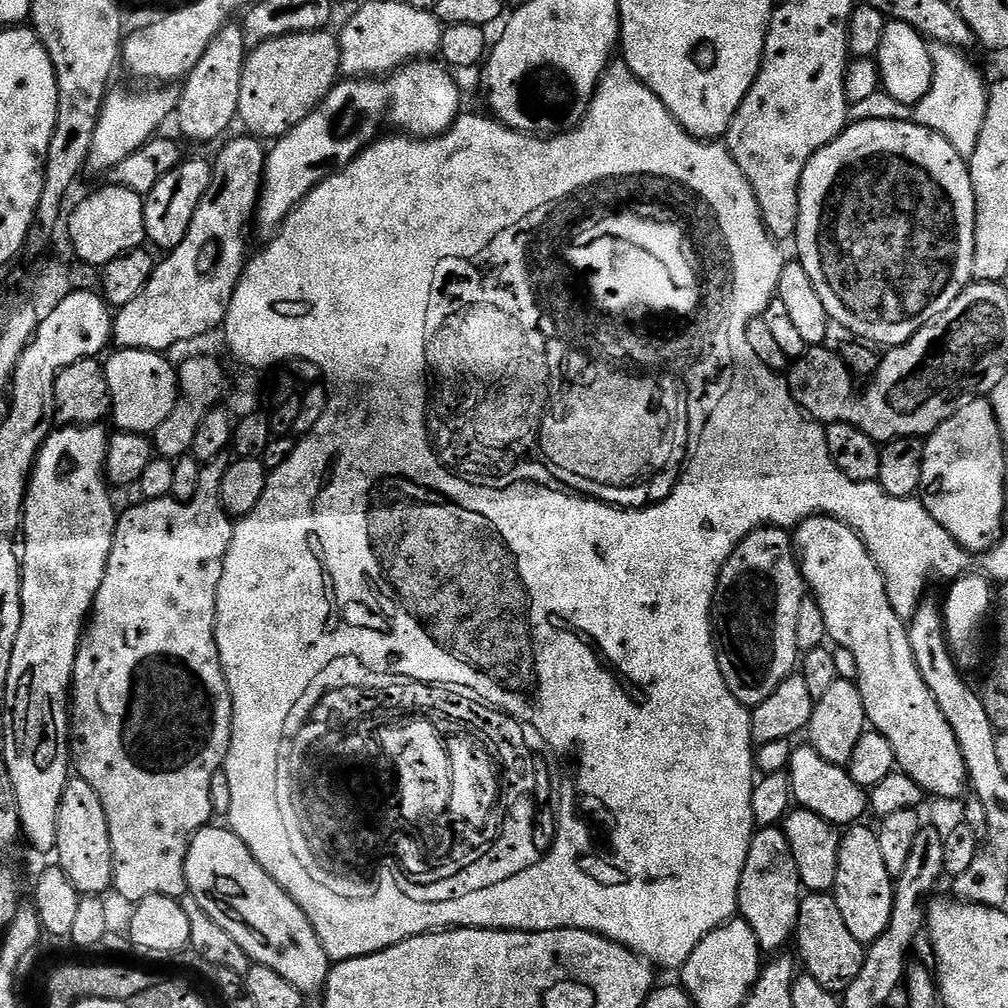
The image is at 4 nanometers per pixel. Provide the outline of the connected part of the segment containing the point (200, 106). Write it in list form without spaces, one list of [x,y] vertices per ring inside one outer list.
[[[229,22],[224,25],[214,42],[210,42],[210,46],[206,48],[206,54],[202,54],[198,66],[194,66],[194,70],[188,73],[182,84],[184,89],[179,89],[174,120],[175,123],[180,123],[180,132],[188,140],[216,140],[232,123],[237,123],[238,90],[242,90],[242,70],[250,49],[244,41],[243,27],[235,23]]]

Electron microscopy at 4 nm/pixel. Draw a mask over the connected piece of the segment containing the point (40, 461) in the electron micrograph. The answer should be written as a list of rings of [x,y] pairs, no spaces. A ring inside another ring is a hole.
[[[74,424],[71,426],[60,426],[49,431],[46,442],[40,448],[40,453],[36,459],[36,466],[32,469],[32,479],[28,481],[28,496],[24,499],[24,522],[22,525],[22,626],[18,629],[18,642],[14,642],[14,658],[10,662],[10,678],[6,678],[6,702],[3,704],[2,718],[6,722],[6,770],[10,770],[10,782],[14,782],[14,794],[18,798],[18,814],[20,815],[20,830],[23,839],[29,840],[34,847],[40,852],[51,853],[56,847],[56,839],[58,838],[58,806],[62,802],[62,790],[66,790],[70,779],[70,689],[72,687],[72,671],[74,670],[74,662],[76,661],[76,652],[80,648],[80,637],[86,627],[86,621],[89,619],[92,611],[92,603],[98,594],[98,586],[102,586],[102,578],[106,574],[106,566],[110,558],[110,550],[114,542],[114,534],[116,533],[116,522],[118,519],[118,508],[112,505],[112,496],[108,493],[110,489],[109,481],[106,479],[106,469],[108,466],[108,449],[110,447],[110,432],[104,429],[100,424]]]

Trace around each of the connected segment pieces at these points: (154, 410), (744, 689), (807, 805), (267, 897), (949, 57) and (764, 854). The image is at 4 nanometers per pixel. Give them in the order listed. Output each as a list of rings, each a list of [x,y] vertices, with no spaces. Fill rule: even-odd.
[[[122,348],[113,353],[104,364],[104,373],[112,399],[110,416],[116,419],[115,427],[122,432],[155,433],[156,428],[170,418],[170,410],[174,410],[177,369],[174,364],[172,368],[167,355],[158,352]]]
[[[769,526],[756,528],[730,554],[726,566],[716,584],[716,597],[712,600],[714,632],[718,637],[716,657],[726,678],[726,686],[751,710],[758,707],[787,676],[793,675],[798,664],[796,630],[798,610],[806,599],[804,576],[800,573],[800,562],[794,547],[794,540],[785,529]]]
[[[810,746],[803,747],[793,747],[786,769],[792,787],[793,801],[799,807],[818,814],[818,818],[826,818],[826,822],[837,826],[852,826],[863,821],[860,819],[863,818],[864,812],[866,816],[870,808],[870,796],[865,788],[858,786],[858,782],[850,778],[847,767],[826,762],[826,758],[818,754],[818,750]]]
[[[227,826],[216,827],[199,828],[188,843],[187,895],[193,896],[198,906],[246,950],[249,961],[278,970],[299,992],[319,993],[328,980],[330,961],[314,926],[310,926],[310,918],[306,918],[298,902],[258,866],[242,838],[235,836]]]
[[[936,44],[932,48],[934,62],[934,82],[930,86],[930,94],[915,105],[915,123],[936,132],[965,162],[971,160],[974,146],[978,146],[978,134],[982,134],[982,122],[986,122],[986,106],[988,105],[989,85],[984,84],[984,76],[967,60],[965,53],[948,44]]]
[[[783,827],[760,828],[753,835],[750,850],[746,854],[746,866],[742,870],[736,906],[750,930],[754,930],[754,938],[758,938],[761,953],[779,953],[783,949],[780,947],[787,940],[789,943],[793,939],[801,899],[802,885],[798,866],[794,862],[794,854]]]

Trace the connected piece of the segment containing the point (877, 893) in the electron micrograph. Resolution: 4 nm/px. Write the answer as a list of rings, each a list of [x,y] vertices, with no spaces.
[[[852,826],[840,837],[838,850],[838,878],[832,887],[831,895],[838,902],[838,910],[842,919],[858,938],[858,942],[865,946],[874,943],[886,926],[890,926],[890,914],[894,906],[894,878],[886,870],[886,862],[882,858],[882,850],[878,846],[878,838],[870,827]]]

